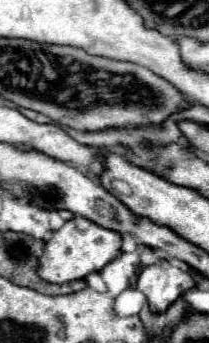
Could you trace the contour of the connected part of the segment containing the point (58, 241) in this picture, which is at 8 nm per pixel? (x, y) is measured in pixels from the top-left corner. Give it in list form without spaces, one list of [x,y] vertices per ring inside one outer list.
[[[77,216],[65,222],[57,232],[53,232],[53,238],[45,244],[45,252],[39,258],[37,274],[51,284],[81,280],[91,272],[99,272],[105,264],[117,258],[119,252],[121,252],[121,236],[117,232],[101,228],[99,224]]]

